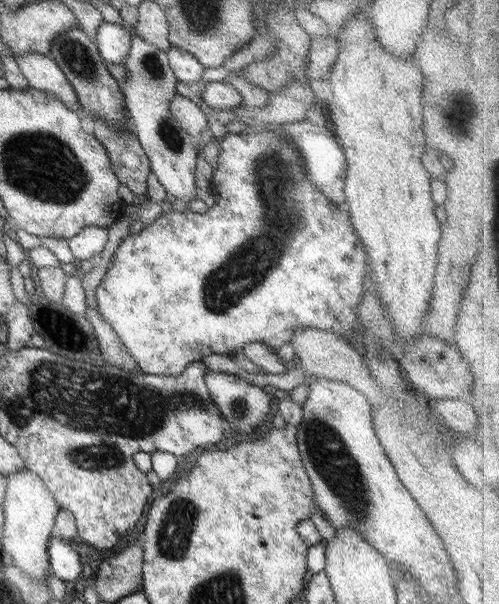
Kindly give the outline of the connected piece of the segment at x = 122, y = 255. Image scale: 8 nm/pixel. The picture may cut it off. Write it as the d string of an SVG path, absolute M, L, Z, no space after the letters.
M253 129L240 134L227 132L218 138L217 143L219 149L212 168L212 181L209 187L214 206L208 208L203 216L190 210L161 212L160 216L145 225L138 234L128 233L116 246L105 275L96 287L95 310L117 334L127 352L132 355L140 372L147 375L176 376L191 362L201 361L209 354L228 355L241 350L242 346L249 342L260 342L269 349L275 350L288 343L292 331L298 327L309 326L327 330L346 340L354 338L359 329L357 318L355 318L355 306L363 291L364 278L368 271L368 259L364 254L361 240L354 232L345 207L332 204L313 184L305 181L303 163L299 162L295 148L287 142L287 138L279 134L278 129L262 131Z

